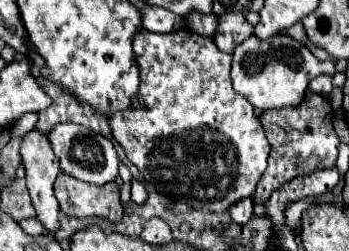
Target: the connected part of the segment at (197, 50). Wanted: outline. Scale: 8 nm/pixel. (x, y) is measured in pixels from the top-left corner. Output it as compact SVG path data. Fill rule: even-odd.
M187 27L179 31L161 35L143 29L137 33L133 53L141 67L141 91L133 99L133 109L129 113L109 117L111 133L145 181L161 195L175 203L191 205L193 209L223 213L237 201L255 193L261 173L267 169L269 143L253 105L231 85L231 55L221 53L209 37L201 37Z

